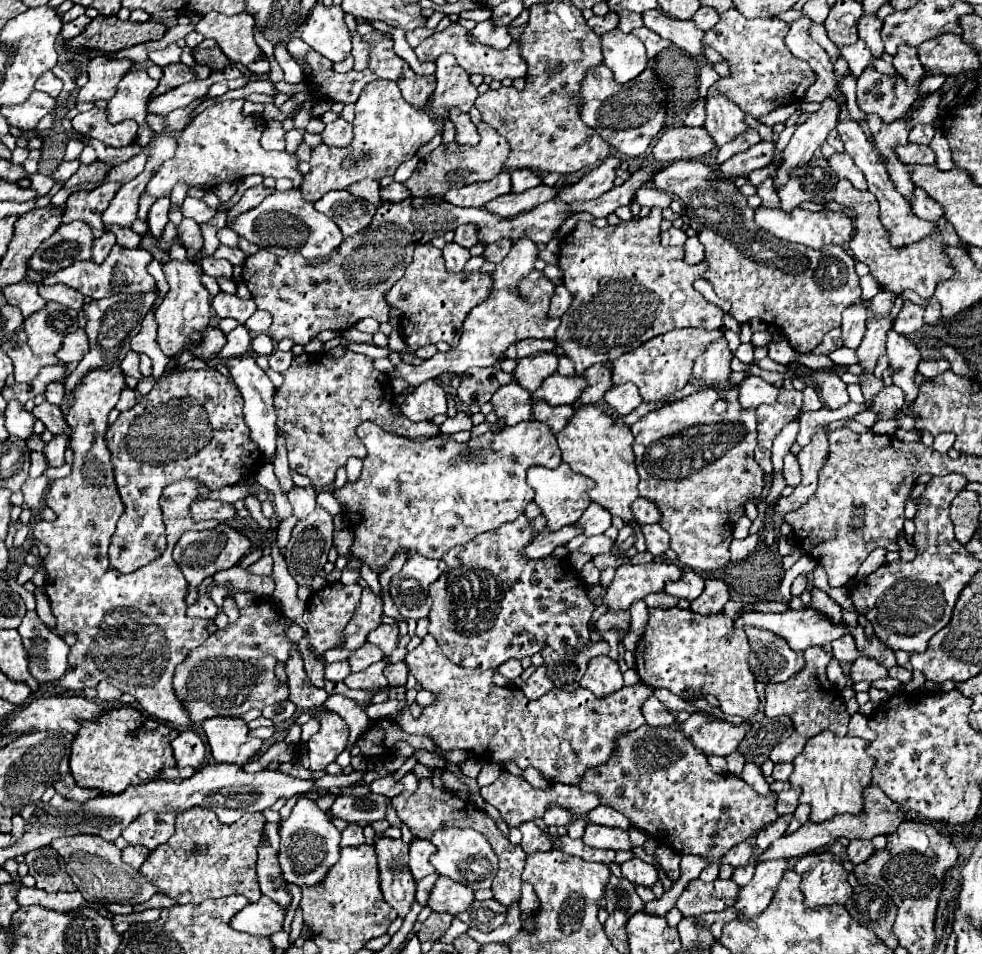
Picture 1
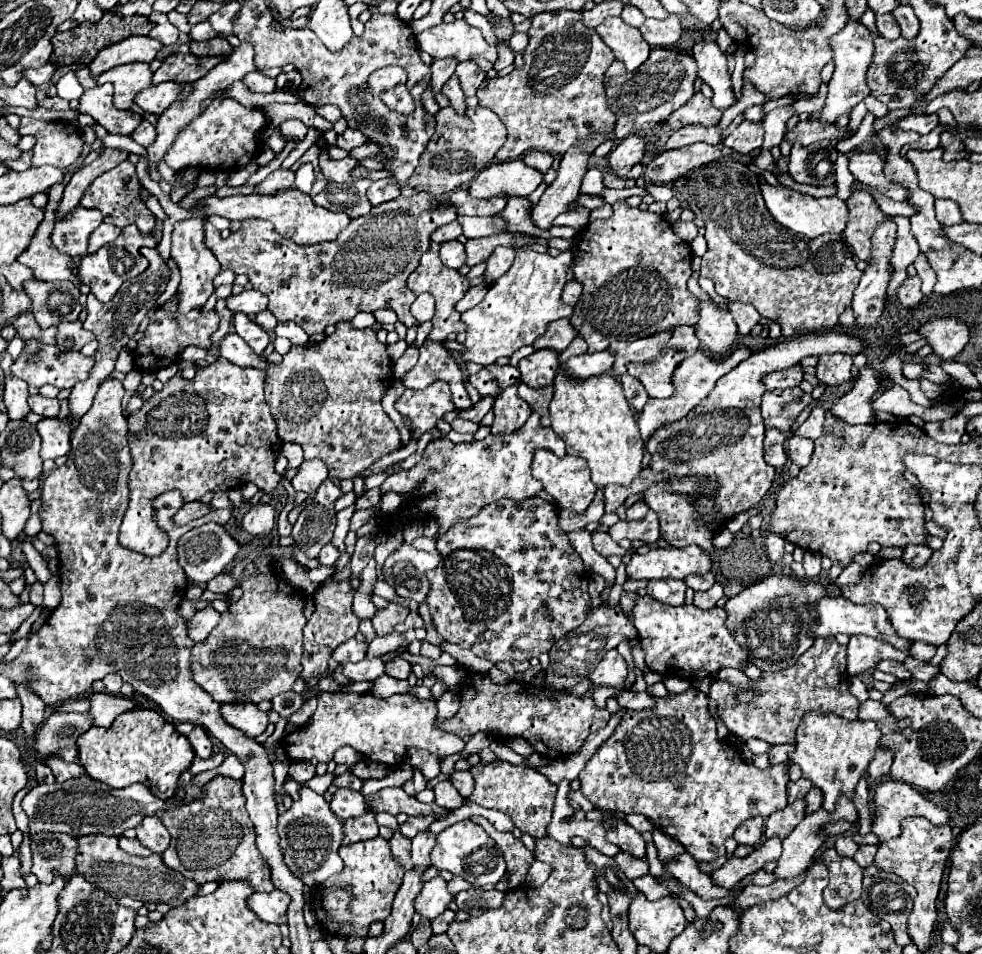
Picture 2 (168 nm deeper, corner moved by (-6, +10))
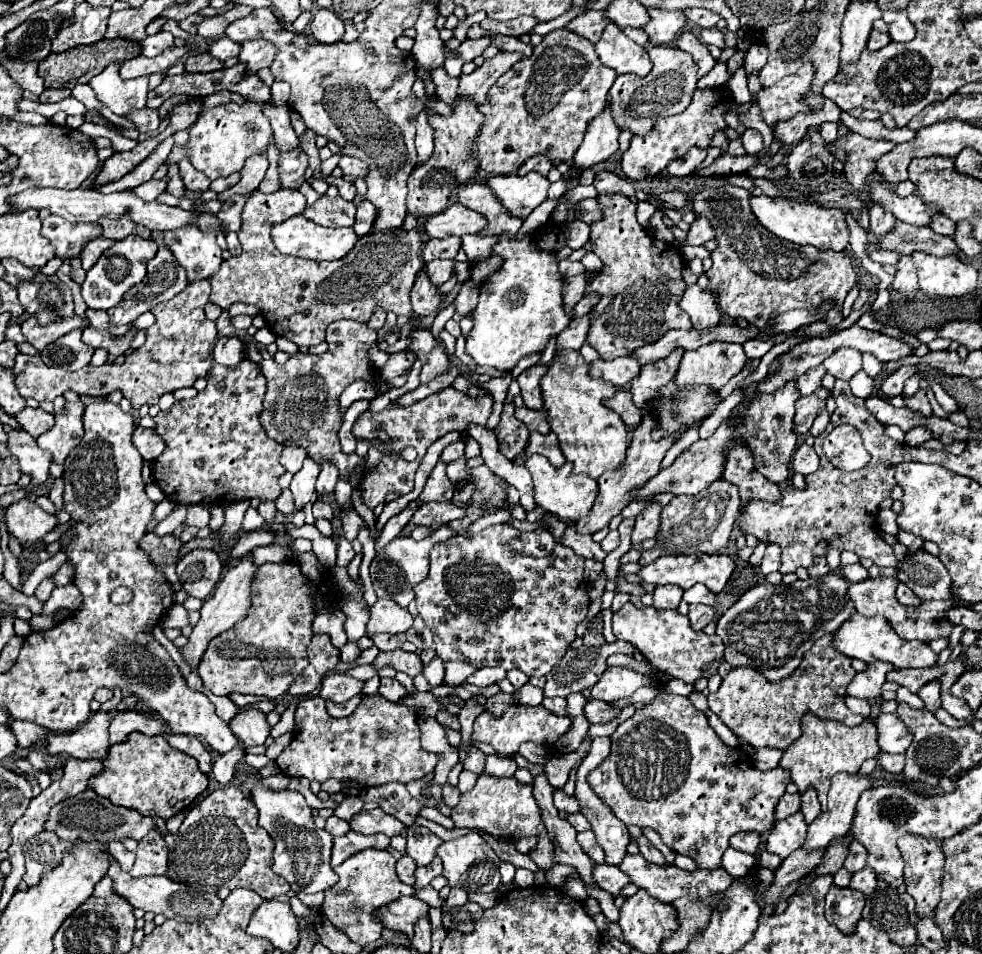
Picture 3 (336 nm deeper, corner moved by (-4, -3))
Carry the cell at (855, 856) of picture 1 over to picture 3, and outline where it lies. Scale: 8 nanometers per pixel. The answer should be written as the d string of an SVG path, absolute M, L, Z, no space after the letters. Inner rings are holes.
M862 868L860 872L856 872L852 876L852 884L850 888L852 890L858 890L858 892L864 892L864 896L870 896L874 890L876 890L876 874L870 870L870 868Z

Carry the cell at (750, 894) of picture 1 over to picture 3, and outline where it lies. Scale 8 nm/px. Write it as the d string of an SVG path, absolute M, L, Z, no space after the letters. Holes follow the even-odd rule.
M840 772L830 782L832 784L828 792L828 810L820 812L820 816L808 826L808 836L804 842L804 850L808 852L824 850L834 838L846 836L852 826L858 796L874 786L874 778L860 772Z

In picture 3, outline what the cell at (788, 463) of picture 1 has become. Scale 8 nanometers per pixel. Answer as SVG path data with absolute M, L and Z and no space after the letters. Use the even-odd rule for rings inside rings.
M802 444L794 454L792 466L794 466L794 472L800 472L804 476L812 474L818 468L818 456L816 456L814 448L808 444Z

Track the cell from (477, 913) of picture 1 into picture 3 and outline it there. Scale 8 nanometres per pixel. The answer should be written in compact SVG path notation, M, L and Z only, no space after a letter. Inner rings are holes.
M466 902L464 906L454 906L448 912L442 912L442 926L446 930L458 930L458 932L474 932L474 924L482 918L484 910L478 904Z

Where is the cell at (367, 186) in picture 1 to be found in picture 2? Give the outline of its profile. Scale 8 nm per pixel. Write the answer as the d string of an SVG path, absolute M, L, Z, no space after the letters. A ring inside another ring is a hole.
M320 137L316 141L316 145L320 147L320 171L324 173L326 179L334 181L334 183L350 183L352 181L352 169L356 169L360 163L352 157L342 159L342 161L334 161L328 157L328 149L324 147L324 137Z

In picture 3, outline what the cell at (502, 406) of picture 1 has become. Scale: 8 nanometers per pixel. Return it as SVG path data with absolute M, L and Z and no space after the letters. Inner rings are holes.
M506 404L504 410L502 410L500 424L494 430L494 434L498 438L500 452L508 460L516 460L520 454L524 454L530 430L526 428L526 424L522 424L520 420L516 420L516 416L514 416L514 404Z

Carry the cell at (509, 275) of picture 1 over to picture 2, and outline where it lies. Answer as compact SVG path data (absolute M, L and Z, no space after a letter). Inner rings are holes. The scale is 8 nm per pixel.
M592 135L588 139L588 143L582 143L582 147L570 147L570 151L562 157L560 161L560 169L558 169L558 177L556 181L544 191L544 195L540 197L540 201L534 205L530 217L534 221L536 227L540 229L550 229L554 219L568 211L570 203L576 199L576 195L580 193L580 181L588 169L588 159L592 155L592 151L604 143L606 139L614 139L612 135Z

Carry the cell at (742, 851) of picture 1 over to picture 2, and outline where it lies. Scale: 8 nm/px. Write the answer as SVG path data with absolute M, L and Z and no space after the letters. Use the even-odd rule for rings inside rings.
M754 817L754 819L748 819L746 823L742 823L736 831L734 831L734 841L738 845L748 845L748 847L754 847L760 843L762 839L762 825L764 825L764 819L762 817Z

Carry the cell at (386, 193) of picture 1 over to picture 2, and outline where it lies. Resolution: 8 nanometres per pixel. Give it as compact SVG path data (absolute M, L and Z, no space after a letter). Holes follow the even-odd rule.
M386 177L386 179L378 179L370 185L368 189L368 199L372 205L380 205L384 201L390 201L390 199L396 199L400 195L400 185L396 179L392 177Z

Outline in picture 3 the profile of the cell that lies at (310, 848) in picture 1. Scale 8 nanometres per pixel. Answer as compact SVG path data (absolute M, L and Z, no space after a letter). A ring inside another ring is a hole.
M258 778L250 790L250 800L260 812L258 824L272 836L276 842L274 848L274 866L272 870L286 878L296 894L312 894L324 892L326 888L338 882L336 872L330 868L330 850L332 850L332 836L326 830L316 828L312 810L308 808L302 794L294 790L270 790L268 786L260 786L262 780Z

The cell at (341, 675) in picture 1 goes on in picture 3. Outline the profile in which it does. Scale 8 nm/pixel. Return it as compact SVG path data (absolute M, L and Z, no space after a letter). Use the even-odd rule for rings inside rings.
M346 642L346 646L340 650L340 660L342 662L354 662L360 656L360 648L356 642Z

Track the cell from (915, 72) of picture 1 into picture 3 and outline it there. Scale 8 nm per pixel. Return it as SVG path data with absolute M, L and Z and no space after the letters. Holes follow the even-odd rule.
M884 12L882 20L888 24L888 34L894 42L908 42L916 34L916 28L910 24L906 12Z

